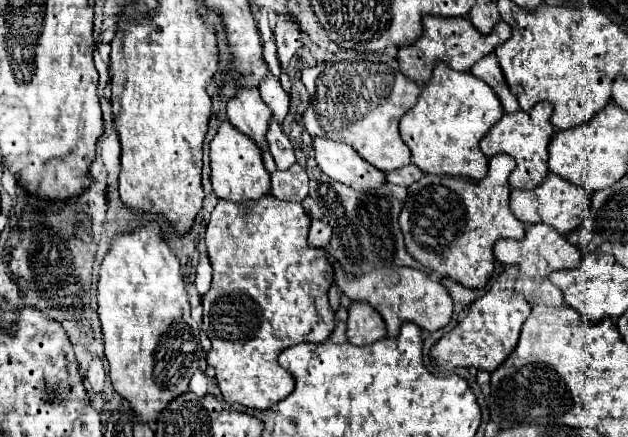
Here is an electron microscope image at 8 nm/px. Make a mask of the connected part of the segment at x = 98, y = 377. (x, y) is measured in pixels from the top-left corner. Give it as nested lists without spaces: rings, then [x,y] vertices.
[[[91,356],[91,368],[89,368],[89,382],[91,382],[91,388],[93,392],[101,392],[103,390],[103,382],[105,382],[105,370],[103,370],[103,364],[97,356]]]

